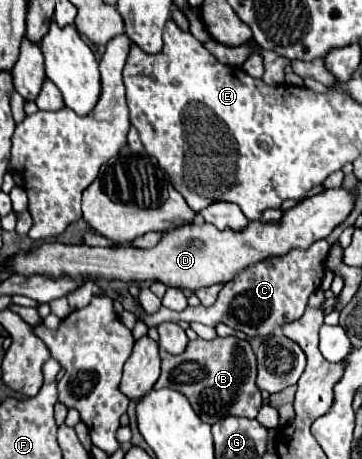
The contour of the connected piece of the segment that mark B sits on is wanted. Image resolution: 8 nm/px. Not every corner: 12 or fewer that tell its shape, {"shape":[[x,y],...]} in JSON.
{"shape":[[239,336],[161,350],[155,388],[185,394],[203,422],[257,416],[257,358]]}

